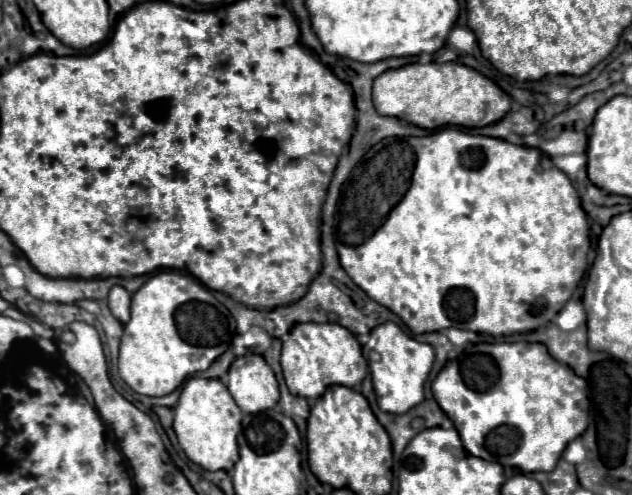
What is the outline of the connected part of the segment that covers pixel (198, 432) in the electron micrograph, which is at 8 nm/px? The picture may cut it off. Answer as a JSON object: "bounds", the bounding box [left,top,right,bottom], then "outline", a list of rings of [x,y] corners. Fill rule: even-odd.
{"bounds":[173,377,241,471],"outline":[[[191,377],[185,381],[179,403],[175,405],[173,429],[181,449],[193,463],[201,465],[207,471],[231,471],[235,461],[239,459],[237,433],[241,429],[241,417],[241,409],[233,401],[229,389],[221,383],[221,379]]]}

